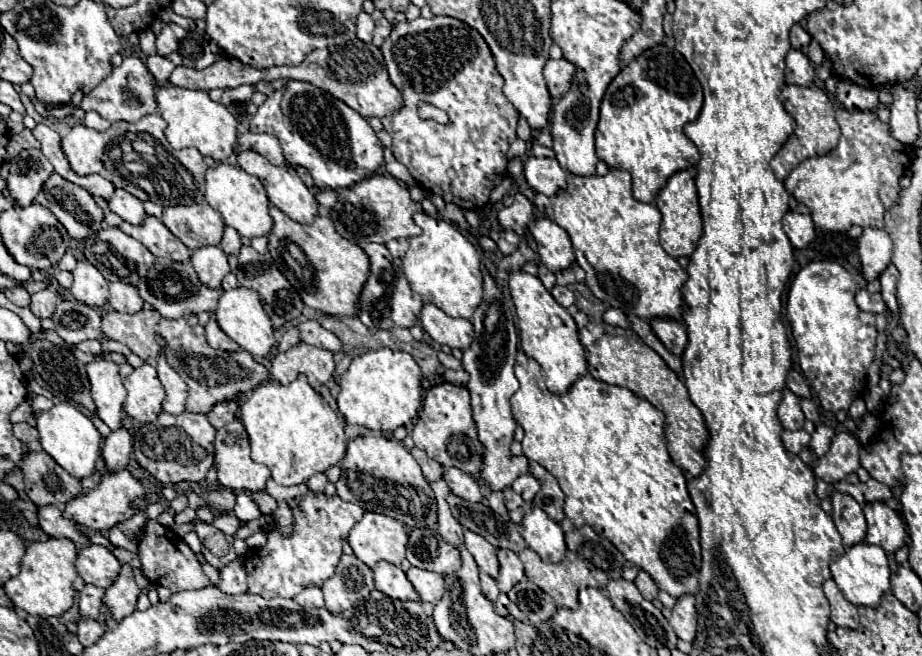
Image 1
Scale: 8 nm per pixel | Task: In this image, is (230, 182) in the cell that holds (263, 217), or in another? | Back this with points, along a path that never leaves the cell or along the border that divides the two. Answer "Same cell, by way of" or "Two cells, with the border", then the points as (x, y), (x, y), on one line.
Same cell, by way of (244, 207)

